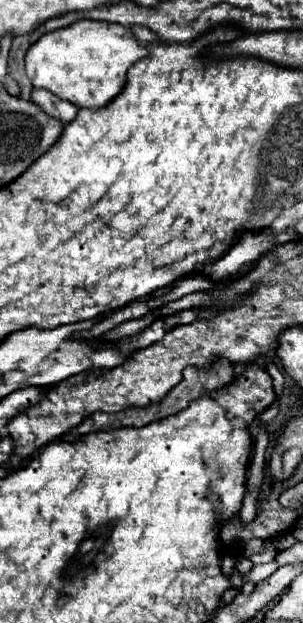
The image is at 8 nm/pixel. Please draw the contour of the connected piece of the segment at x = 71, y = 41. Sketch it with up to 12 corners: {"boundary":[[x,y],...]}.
{"boundary":[[78,20],[28,48],[34,88],[102,108],[148,54],[130,28]]}

